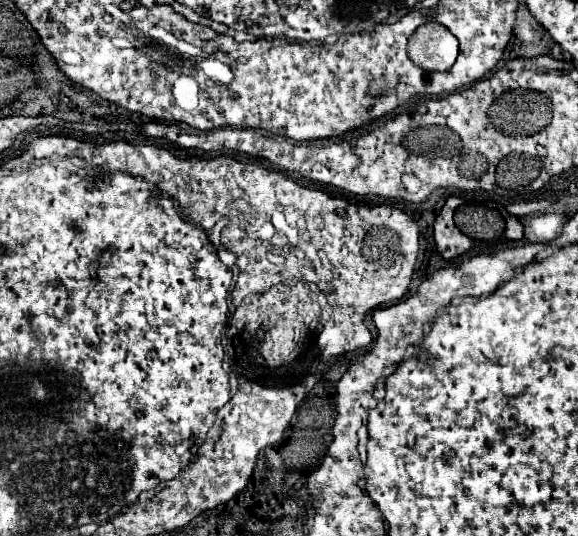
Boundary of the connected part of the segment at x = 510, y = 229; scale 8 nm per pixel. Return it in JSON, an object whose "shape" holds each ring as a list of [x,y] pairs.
{"shape":[[[506,215],[506,231],[504,231],[504,237],[510,239],[510,241],[520,241],[524,237],[524,227],[518,221],[518,217]]]}

